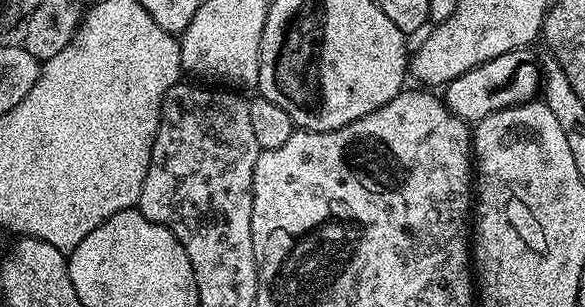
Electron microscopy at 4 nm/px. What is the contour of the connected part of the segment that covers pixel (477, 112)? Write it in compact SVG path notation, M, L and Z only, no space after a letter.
M530 47L513 49L472 67L472 71L464 71L464 75L456 75L444 87L444 100L452 115L467 123L477 123L510 105L535 100L542 83L542 67L540 57L532 50Z

